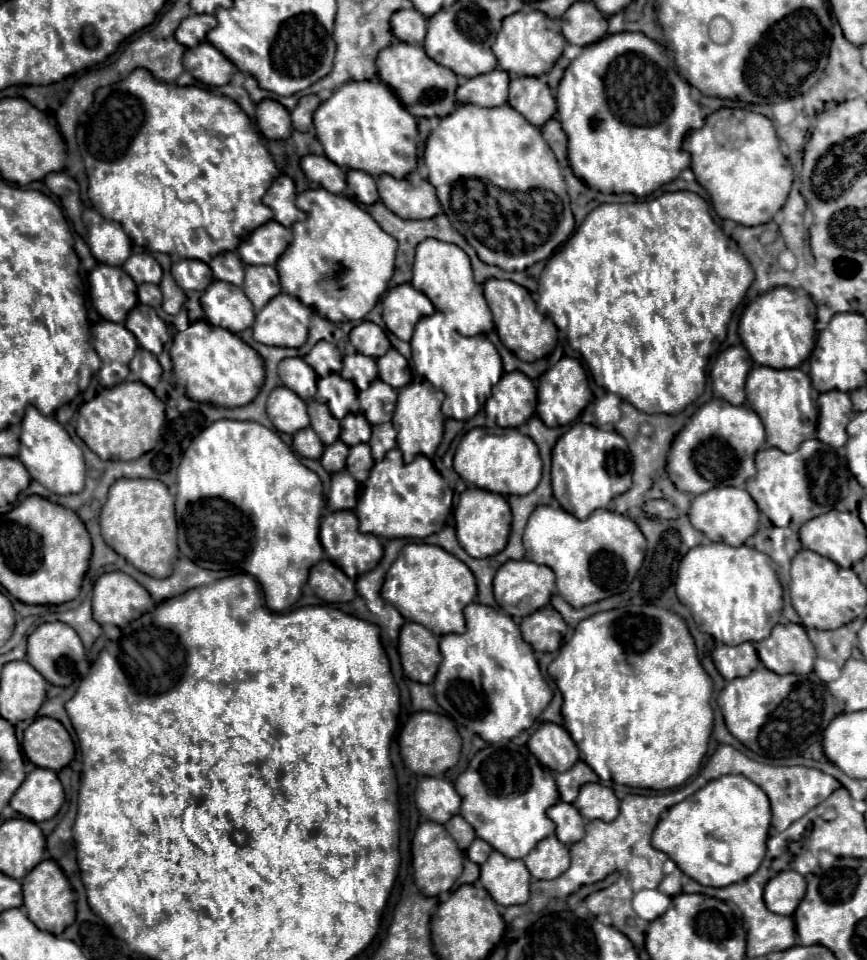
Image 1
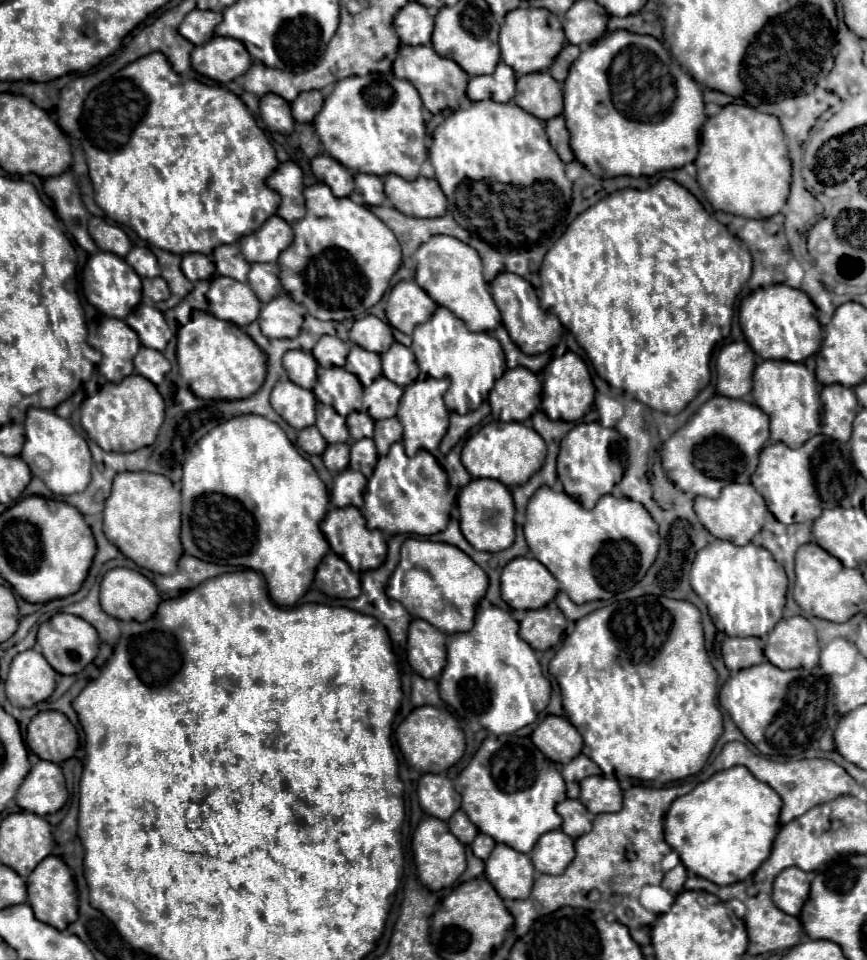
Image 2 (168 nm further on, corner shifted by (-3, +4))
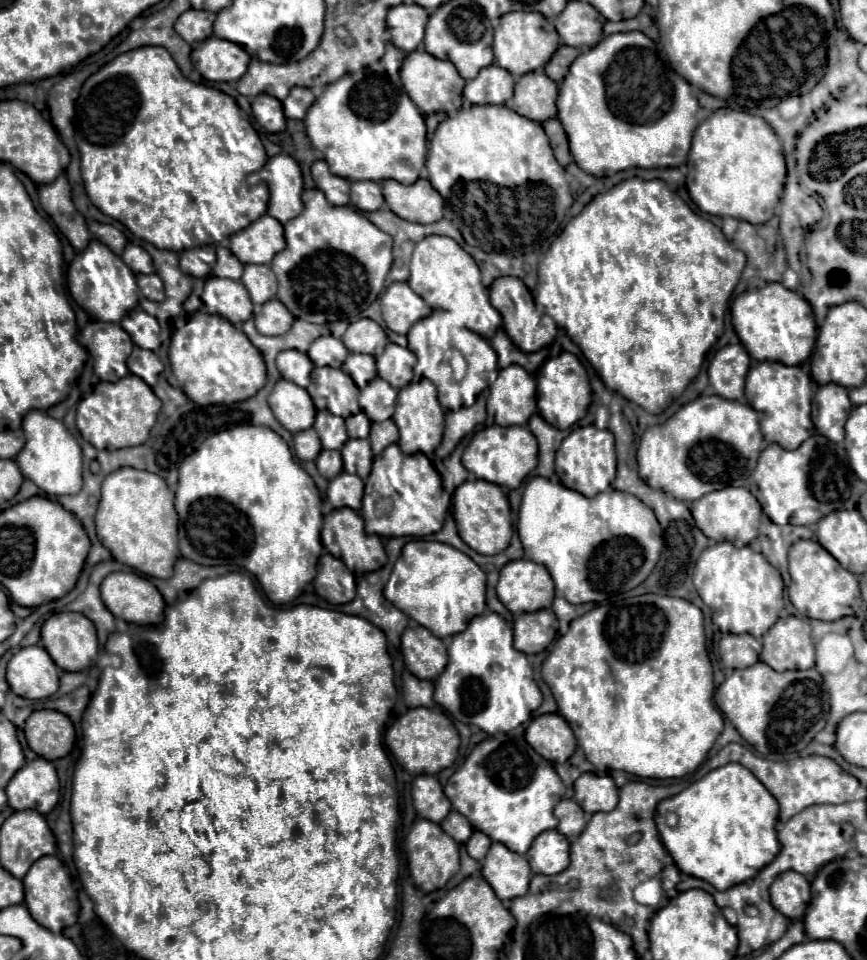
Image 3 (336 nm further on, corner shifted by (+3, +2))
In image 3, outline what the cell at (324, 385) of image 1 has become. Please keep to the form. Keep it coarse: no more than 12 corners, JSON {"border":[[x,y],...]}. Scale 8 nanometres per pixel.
{"border":[[315,367],[307,391],[317,410],[361,411],[343,369]]}

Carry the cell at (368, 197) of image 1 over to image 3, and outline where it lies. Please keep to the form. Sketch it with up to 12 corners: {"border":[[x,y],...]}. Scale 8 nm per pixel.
{"border":[[351,183],[351,205],[379,211],[385,199],[379,183]]}

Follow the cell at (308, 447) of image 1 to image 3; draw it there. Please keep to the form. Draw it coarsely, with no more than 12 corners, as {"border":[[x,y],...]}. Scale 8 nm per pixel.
{"border":[[305,429],[295,437],[295,455],[315,461],[321,451],[317,431]]}

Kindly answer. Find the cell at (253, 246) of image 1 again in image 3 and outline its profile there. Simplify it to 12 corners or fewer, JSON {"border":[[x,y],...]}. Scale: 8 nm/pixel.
{"border":[[271,215],[229,237],[241,263],[271,263],[285,249]]}

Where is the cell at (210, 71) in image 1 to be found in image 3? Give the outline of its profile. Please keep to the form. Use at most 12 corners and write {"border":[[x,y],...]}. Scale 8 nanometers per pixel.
{"border":[[209,37],[191,53],[209,81],[237,81],[249,53]]}

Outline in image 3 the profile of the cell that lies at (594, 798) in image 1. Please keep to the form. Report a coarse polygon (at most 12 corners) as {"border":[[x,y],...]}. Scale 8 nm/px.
{"border":[[583,773],[573,797],[587,813],[613,811],[611,777]]}

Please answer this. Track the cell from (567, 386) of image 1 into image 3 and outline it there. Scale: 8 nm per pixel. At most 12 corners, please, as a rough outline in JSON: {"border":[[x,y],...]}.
{"border":[[563,351],[537,373],[539,415],[557,429],[585,417],[589,377]]}

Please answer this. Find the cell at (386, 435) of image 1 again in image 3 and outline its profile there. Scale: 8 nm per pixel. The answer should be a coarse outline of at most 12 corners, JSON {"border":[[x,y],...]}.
{"border":[[393,419],[371,425],[369,443],[375,455],[397,443]]}

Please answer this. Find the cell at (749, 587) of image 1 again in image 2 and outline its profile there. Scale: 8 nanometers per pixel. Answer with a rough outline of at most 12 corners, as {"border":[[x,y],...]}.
{"border":[[715,539],[689,583],[729,637],[783,617],[785,569],[767,549]]}

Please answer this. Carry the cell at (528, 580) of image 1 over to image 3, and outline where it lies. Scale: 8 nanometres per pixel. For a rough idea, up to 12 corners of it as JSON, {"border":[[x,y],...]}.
{"border":[[509,561],[497,597],[511,613],[549,609],[549,571]]}

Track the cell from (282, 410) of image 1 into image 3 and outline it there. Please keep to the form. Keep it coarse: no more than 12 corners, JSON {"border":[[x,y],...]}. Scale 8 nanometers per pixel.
{"border":[[279,379],[269,395],[277,421],[291,433],[313,427],[309,393]]}

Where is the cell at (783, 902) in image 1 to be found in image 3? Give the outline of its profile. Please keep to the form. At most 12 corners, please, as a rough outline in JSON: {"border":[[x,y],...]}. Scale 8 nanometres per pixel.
{"border":[[797,871],[771,885],[771,903],[789,919],[803,919],[809,881]]}

